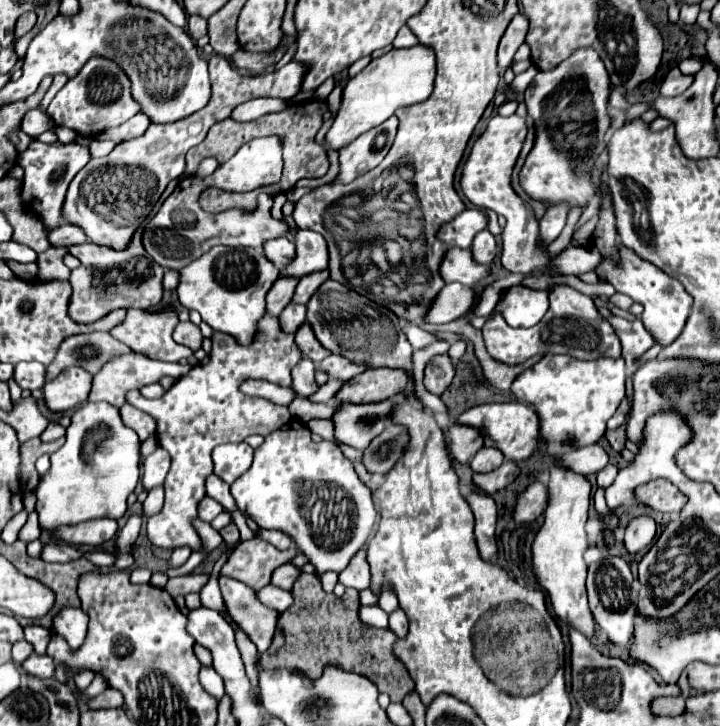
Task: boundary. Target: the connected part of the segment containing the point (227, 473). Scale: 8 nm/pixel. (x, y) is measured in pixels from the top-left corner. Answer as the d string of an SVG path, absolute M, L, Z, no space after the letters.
M228 443L212 451L214 475L226 483L234 483L252 465L252 447L248 443Z

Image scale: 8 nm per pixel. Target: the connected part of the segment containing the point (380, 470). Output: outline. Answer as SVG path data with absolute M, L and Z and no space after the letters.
M388 425L380 437L372 439L368 449L364 449L362 463L370 475L386 475L394 463L400 459L402 449L408 441L408 433L400 425Z

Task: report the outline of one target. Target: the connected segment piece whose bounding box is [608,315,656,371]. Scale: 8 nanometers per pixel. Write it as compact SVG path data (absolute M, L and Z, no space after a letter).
M612 315L608 321L612 323L612 327L616 329L620 341L622 341L622 357L626 361L628 371L632 371L634 365L638 363L638 359L654 345L656 339L652 337L652 333L648 333L648 329L644 327L644 323L640 319L628 321L618 315Z

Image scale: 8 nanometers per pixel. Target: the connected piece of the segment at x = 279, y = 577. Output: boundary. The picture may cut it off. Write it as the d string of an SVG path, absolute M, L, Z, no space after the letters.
M280 565L280 569L276 569L276 573L272 573L272 585L276 585L276 587L280 587L280 589L286 589L286 591L290 591L292 589L292 583L294 583L294 579L300 575L300 571L298 571L298 567L294 567L294 565Z

